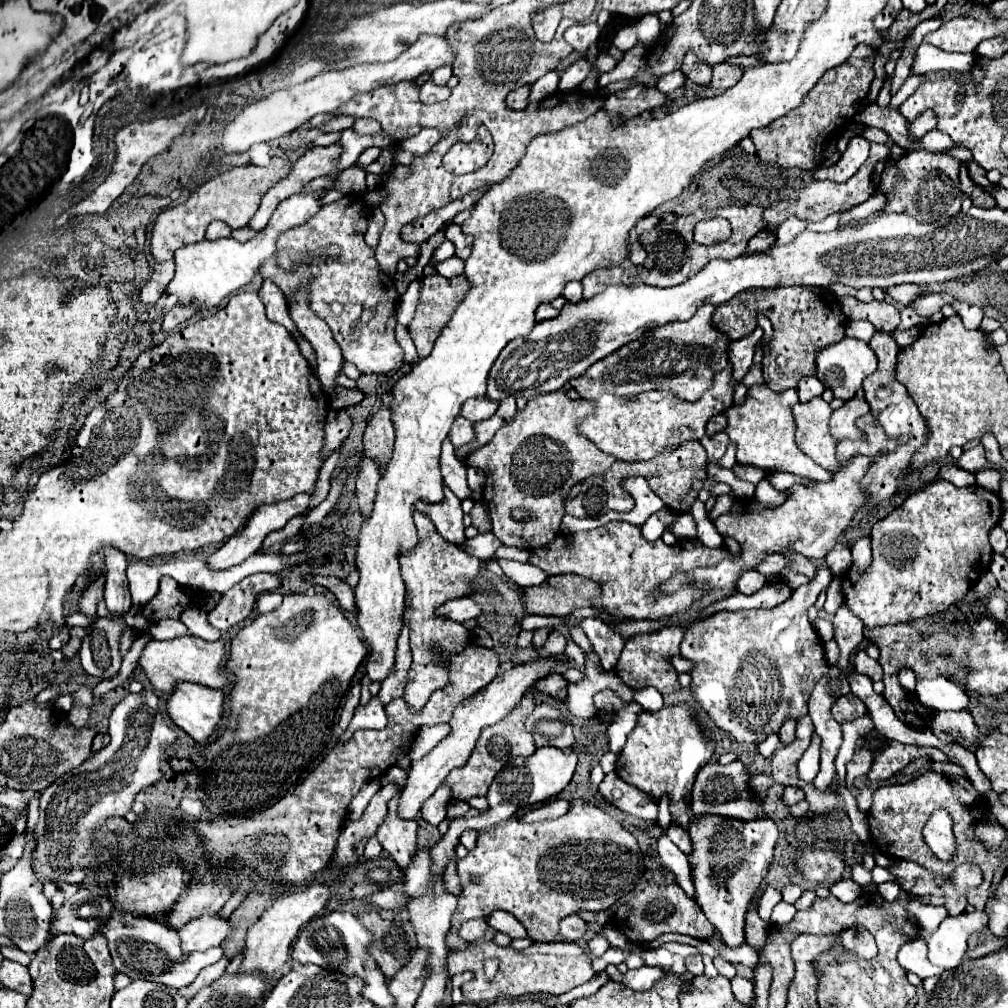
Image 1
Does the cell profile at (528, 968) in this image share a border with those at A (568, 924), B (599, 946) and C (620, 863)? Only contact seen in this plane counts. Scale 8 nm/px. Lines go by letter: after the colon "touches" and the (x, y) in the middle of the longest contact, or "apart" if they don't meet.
A: touches (570, 941)
B: touches (588, 953)
C: touches (546, 941)

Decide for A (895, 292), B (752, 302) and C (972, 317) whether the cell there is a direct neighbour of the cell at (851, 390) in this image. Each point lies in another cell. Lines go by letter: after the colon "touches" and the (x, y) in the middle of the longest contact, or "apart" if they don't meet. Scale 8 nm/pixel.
A: apart
B: touches (822, 350)
C: apart

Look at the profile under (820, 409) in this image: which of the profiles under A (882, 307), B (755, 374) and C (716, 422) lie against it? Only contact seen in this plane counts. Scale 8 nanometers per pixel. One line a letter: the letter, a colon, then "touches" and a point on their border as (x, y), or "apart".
A: apart
B: apart
C: apart

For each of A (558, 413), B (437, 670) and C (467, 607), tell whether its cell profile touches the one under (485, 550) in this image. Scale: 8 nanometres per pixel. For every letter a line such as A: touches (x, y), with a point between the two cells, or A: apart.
A: touches (497, 537)
B: touches (471, 554)
C: apart

